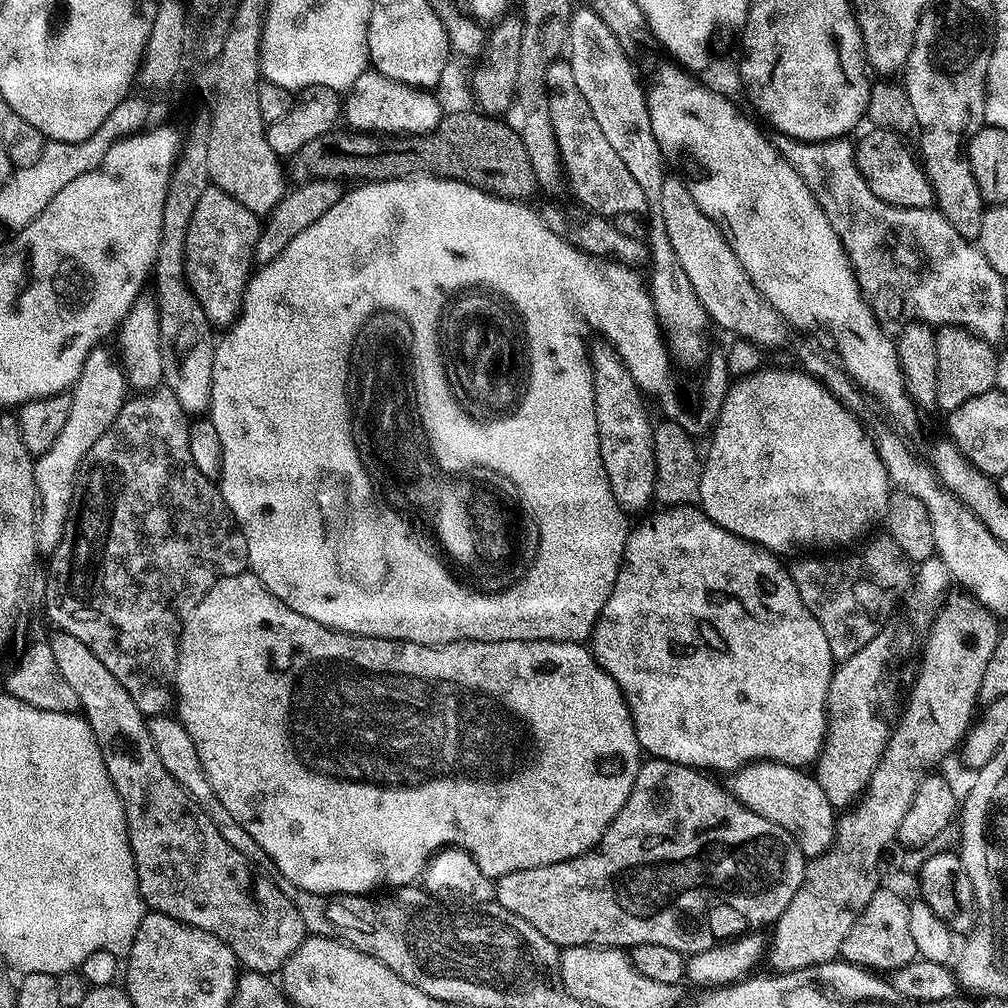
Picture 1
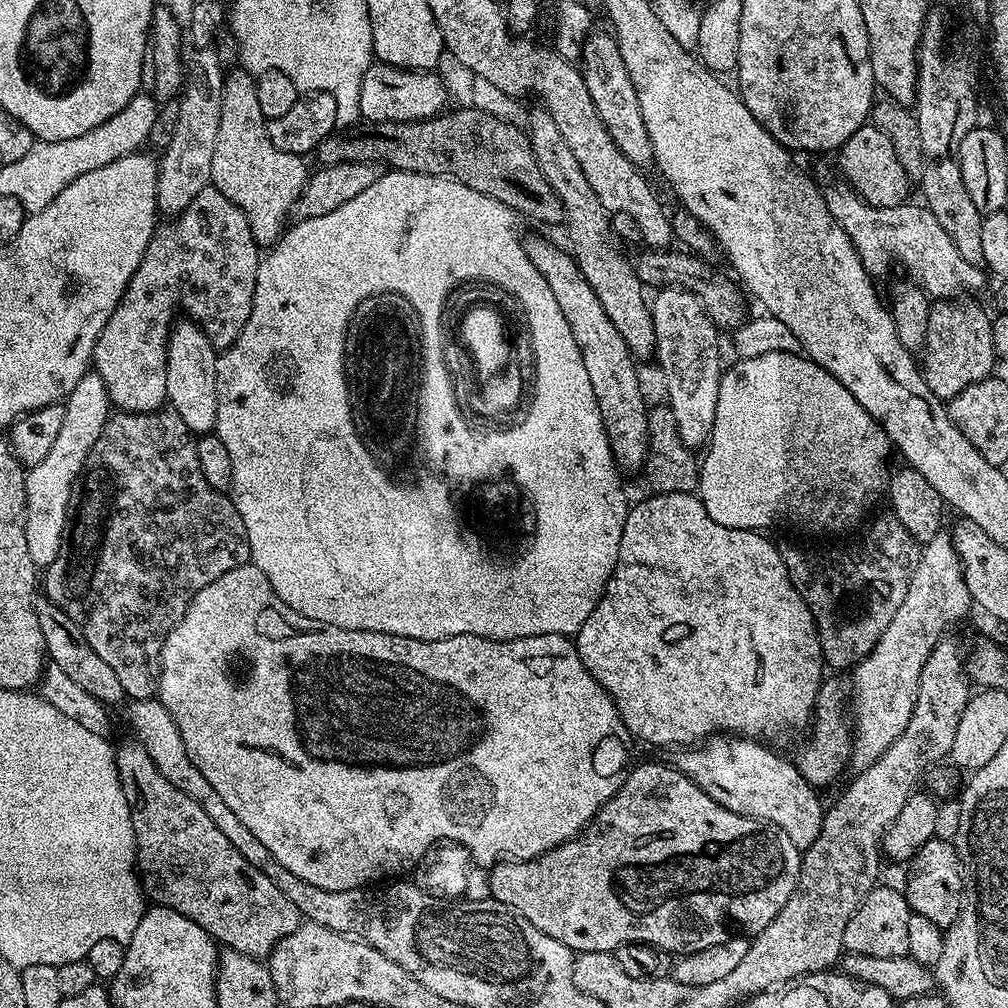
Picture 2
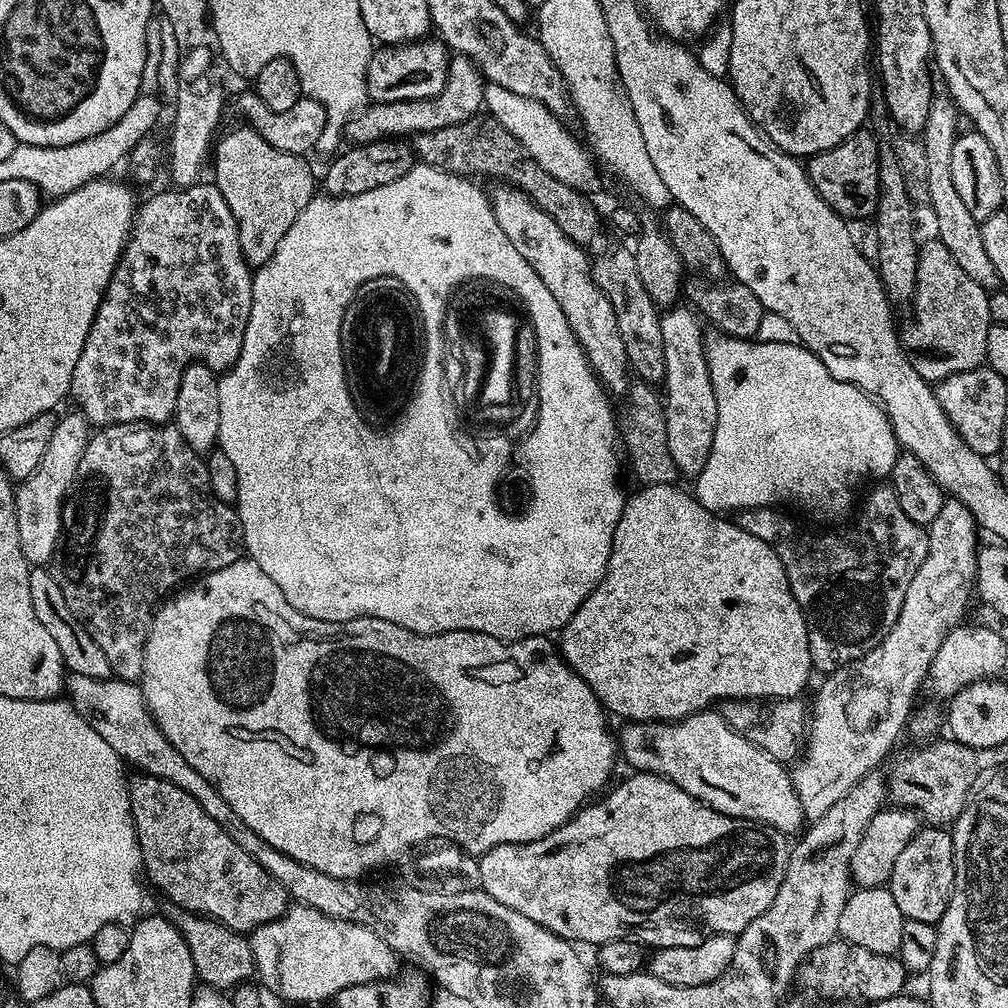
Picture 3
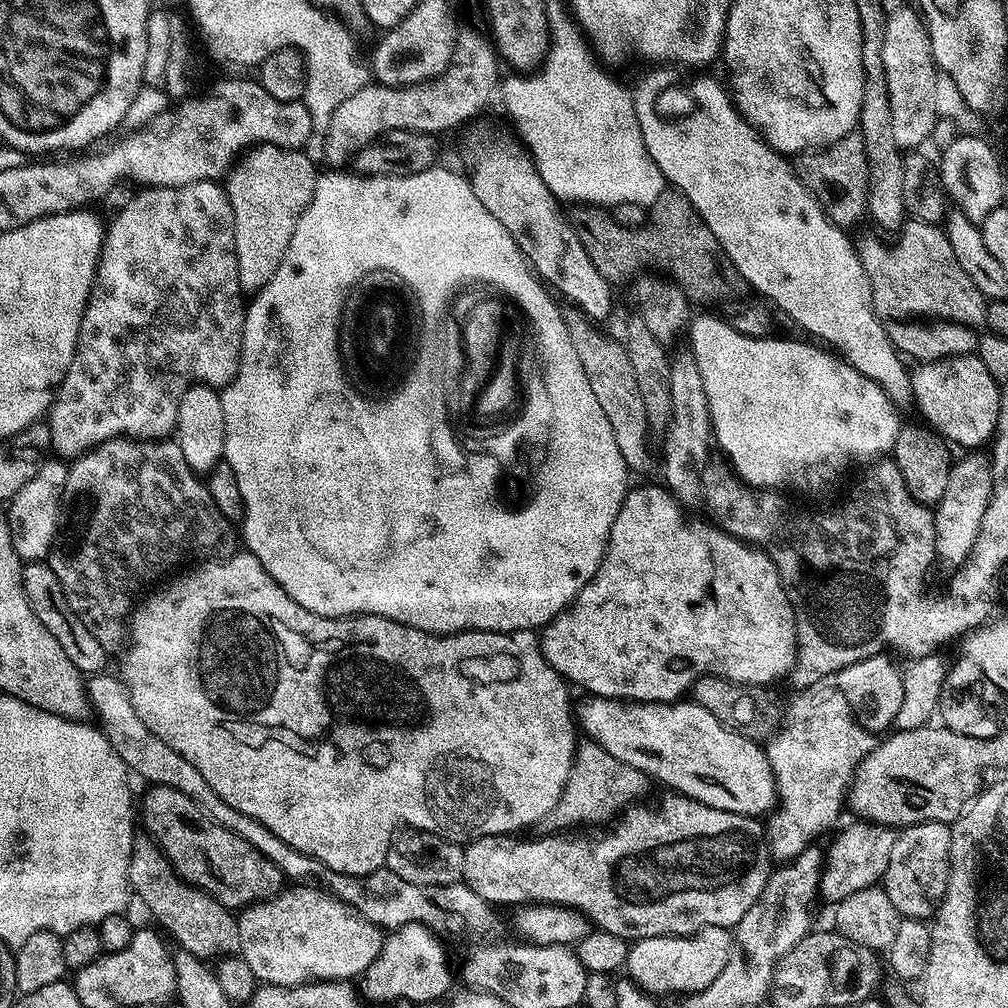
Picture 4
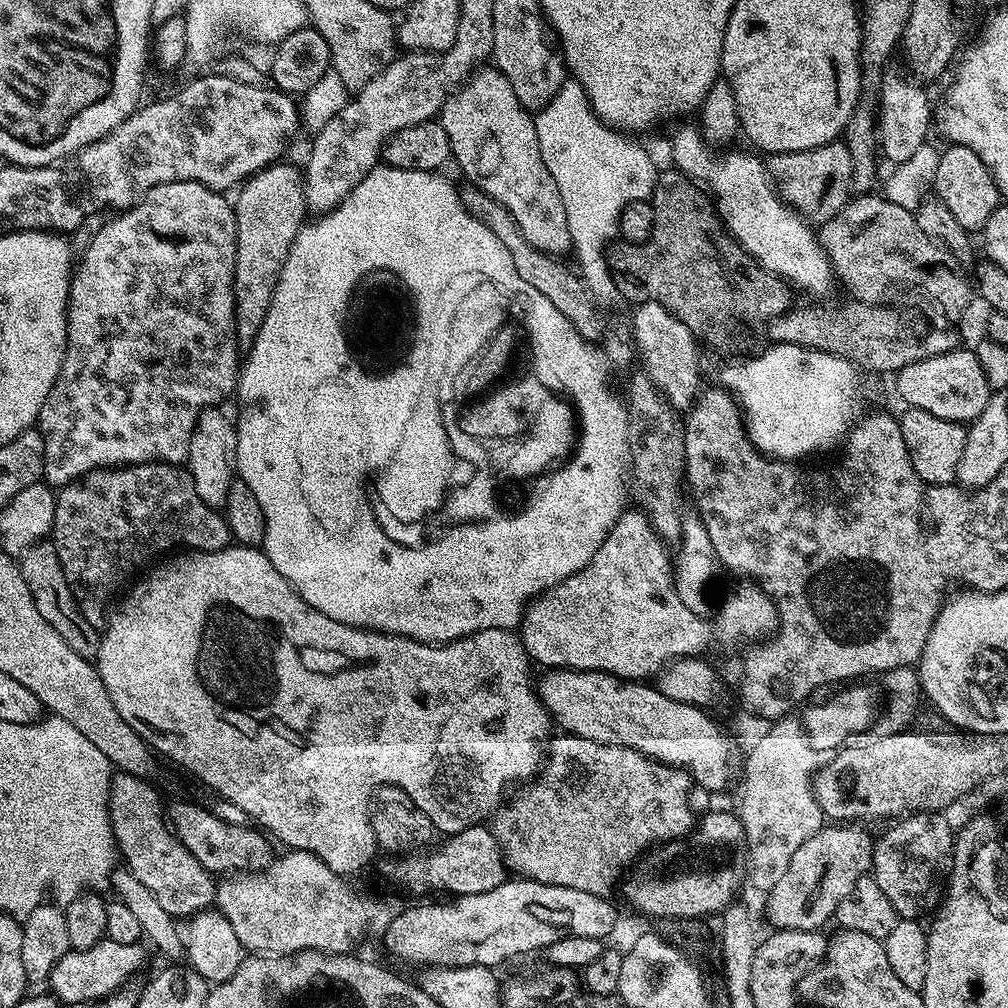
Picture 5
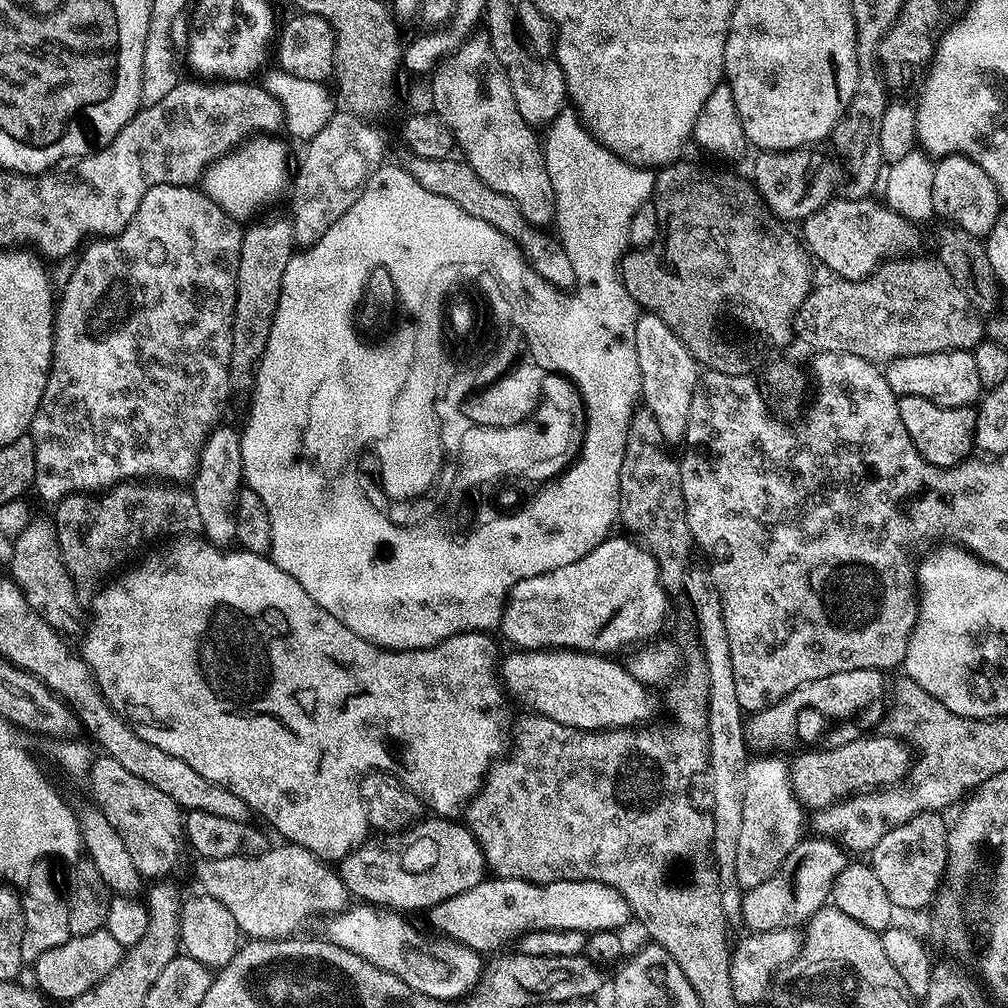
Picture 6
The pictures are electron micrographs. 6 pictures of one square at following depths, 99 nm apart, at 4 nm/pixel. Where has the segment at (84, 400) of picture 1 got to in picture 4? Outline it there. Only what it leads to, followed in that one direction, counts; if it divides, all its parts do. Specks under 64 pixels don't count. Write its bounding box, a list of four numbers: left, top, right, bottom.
[7,459,69,561]

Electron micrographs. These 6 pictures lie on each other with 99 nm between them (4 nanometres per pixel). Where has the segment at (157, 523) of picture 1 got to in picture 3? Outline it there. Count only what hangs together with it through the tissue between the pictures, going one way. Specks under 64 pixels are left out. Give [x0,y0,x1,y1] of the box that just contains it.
[50,422,244,682]

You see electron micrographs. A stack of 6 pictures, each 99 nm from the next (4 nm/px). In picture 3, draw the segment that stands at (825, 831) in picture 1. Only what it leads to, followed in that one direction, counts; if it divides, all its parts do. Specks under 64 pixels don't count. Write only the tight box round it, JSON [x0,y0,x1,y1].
[618,710,806,833]

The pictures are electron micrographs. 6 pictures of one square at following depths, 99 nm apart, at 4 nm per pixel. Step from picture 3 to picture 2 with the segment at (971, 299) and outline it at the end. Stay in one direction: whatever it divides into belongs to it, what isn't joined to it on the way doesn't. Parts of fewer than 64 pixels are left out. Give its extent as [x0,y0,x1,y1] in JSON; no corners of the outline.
[922,300,998,401]

